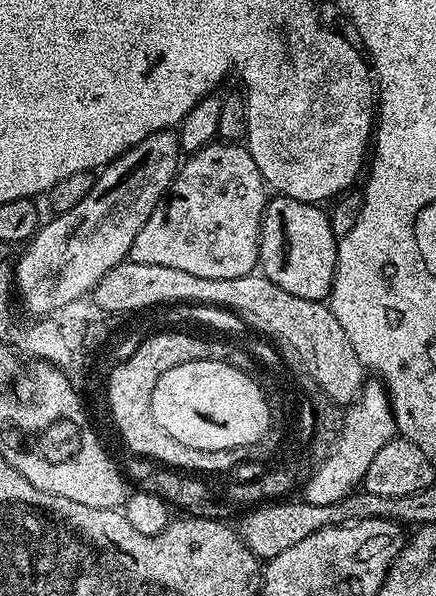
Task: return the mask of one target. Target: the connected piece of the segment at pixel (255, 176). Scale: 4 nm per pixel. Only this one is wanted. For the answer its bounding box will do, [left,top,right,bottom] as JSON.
[129,144,268,279]

